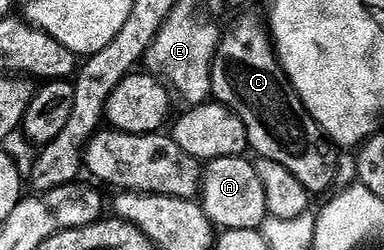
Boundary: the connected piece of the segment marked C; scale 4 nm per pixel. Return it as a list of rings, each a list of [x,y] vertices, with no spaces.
[[[240,17],[233,23],[232,29],[223,30],[220,46],[216,49],[216,57],[212,60],[212,97],[221,105],[225,105],[248,128],[248,144],[251,152],[257,158],[274,163],[282,163],[302,187],[306,187],[309,195],[324,193],[331,186],[335,186],[337,154],[334,146],[324,132],[320,130],[320,124],[308,114],[302,99],[292,90],[292,84],[284,75],[284,69],[276,60],[276,51],[272,44],[272,38],[265,26],[256,17]]]

